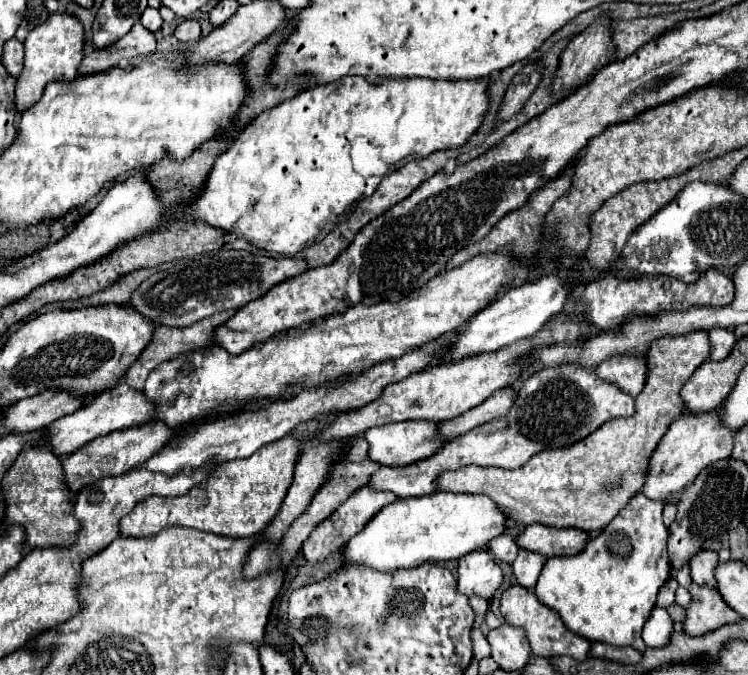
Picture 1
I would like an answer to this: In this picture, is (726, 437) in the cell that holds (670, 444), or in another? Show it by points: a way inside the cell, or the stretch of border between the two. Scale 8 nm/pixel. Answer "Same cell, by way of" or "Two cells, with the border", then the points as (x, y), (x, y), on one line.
Same cell, by way of (698, 436)

